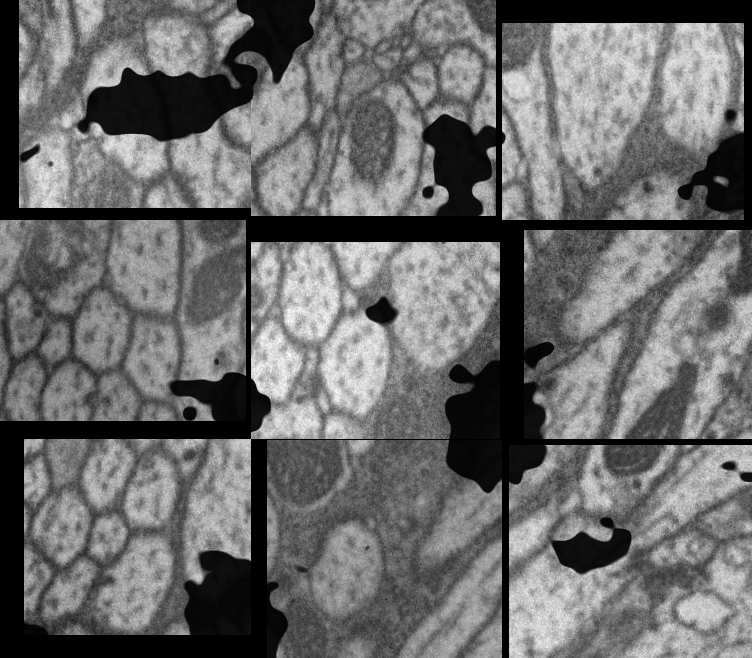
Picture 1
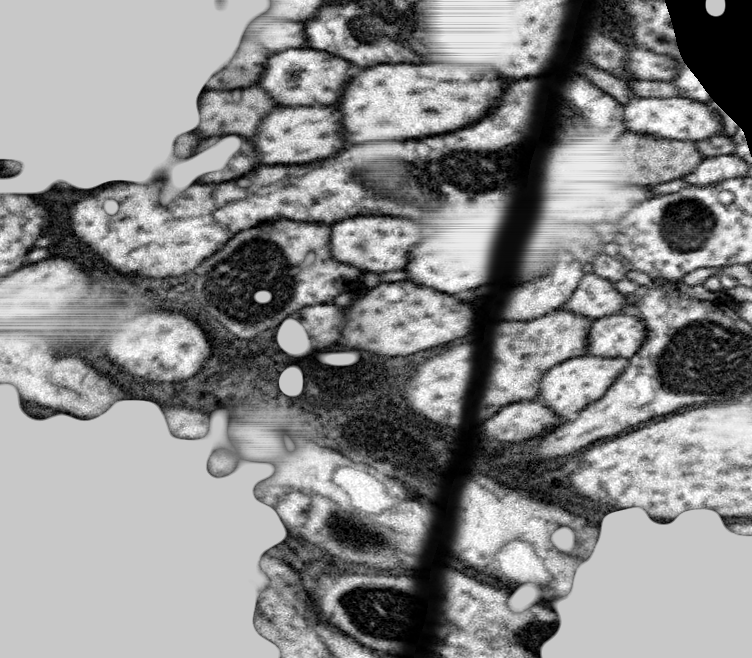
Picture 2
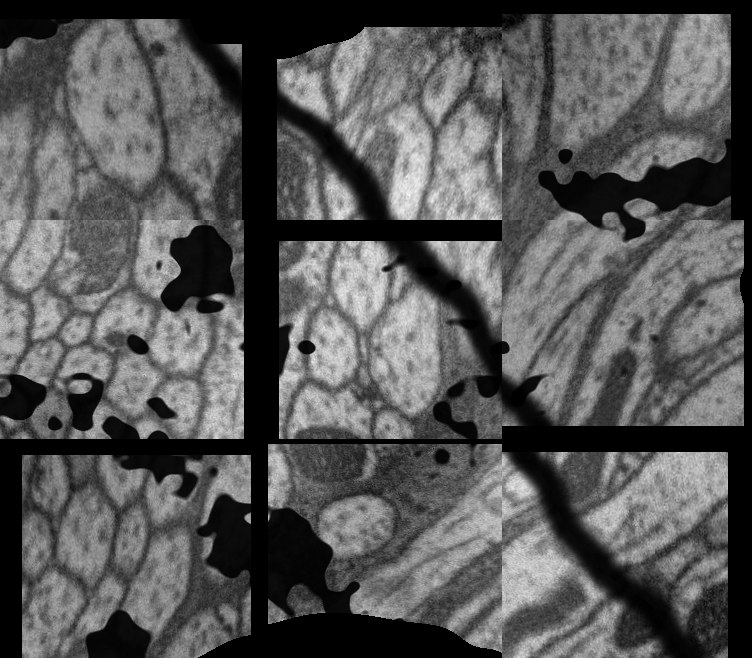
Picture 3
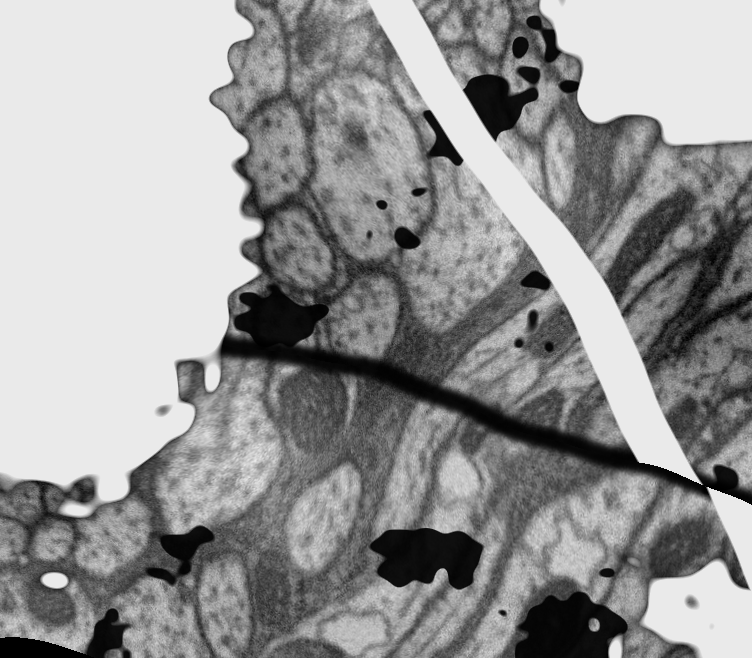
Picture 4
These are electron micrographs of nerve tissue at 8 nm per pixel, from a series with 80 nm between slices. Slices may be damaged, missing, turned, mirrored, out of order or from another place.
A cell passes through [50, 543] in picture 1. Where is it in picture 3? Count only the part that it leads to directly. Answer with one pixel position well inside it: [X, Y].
[86, 540]

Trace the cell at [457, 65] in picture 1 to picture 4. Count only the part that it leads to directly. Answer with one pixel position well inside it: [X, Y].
[492, 23]

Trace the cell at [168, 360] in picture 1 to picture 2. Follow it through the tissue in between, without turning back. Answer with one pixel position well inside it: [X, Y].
[297, 134]

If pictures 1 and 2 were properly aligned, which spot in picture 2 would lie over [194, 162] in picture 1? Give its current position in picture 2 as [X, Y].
[514, 106]

